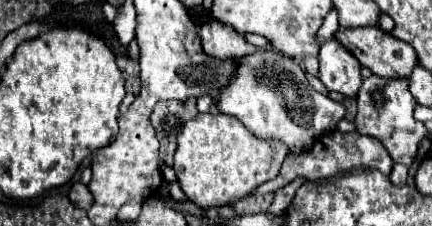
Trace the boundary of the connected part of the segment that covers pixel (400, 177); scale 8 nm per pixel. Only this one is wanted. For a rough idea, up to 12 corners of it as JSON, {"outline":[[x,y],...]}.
{"outline":[[395,163],[390,173],[393,184],[407,184],[408,169]]}

